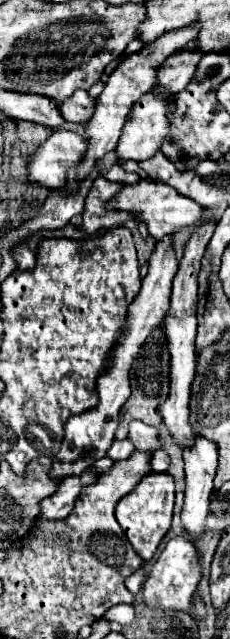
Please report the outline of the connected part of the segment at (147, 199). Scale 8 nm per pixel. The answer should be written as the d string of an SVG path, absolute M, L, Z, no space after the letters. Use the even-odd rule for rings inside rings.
M141 179L133 185L125 185L111 201L105 203L105 209L115 209L115 211L127 211L133 219L145 221L147 231L153 239L163 239L169 233L175 233L183 227L195 225L197 221L201 221L201 207L187 199L185 195L179 195L179 191L175 191L173 187L167 187L163 183L155 183L151 179Z

